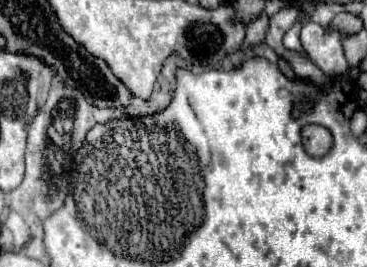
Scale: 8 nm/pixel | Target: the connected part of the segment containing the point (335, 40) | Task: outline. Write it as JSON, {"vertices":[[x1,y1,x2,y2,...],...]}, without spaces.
{"vertices":[[307,22,301,28,301,44,309,58,327,74,343,74,347,62,343,56,341,34,335,28,321,26,317,22]]}

